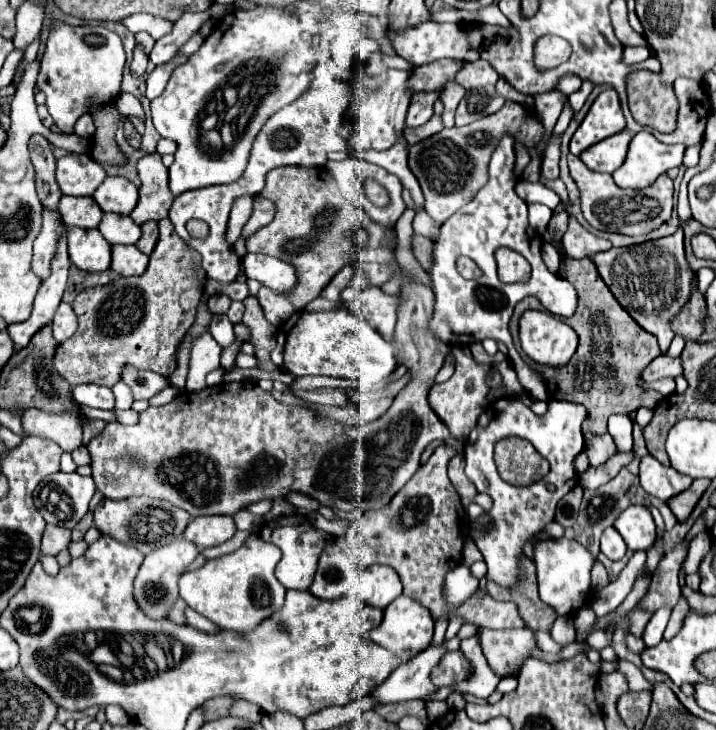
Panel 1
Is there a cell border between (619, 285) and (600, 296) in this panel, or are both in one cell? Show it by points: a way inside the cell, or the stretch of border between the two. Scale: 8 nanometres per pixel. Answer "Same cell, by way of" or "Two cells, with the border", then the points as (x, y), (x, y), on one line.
Two cells, with the border (588, 258), (594, 262), (600, 277), (608, 286), (616, 301), (628, 312), (628, 315), (644, 331), (648, 331), (648, 333), (656, 337), (662, 353)

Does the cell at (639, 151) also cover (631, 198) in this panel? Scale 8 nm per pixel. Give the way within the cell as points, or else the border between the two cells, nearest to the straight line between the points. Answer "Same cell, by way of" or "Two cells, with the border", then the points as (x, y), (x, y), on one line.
Two cells, with the border (612, 174), (618, 187), (630, 189), (649, 187), (660, 175), (666, 174)

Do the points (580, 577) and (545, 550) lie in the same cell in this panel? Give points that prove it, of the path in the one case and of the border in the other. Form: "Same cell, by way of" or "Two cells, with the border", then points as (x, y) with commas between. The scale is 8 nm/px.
Same cell, by way of (567, 560)

